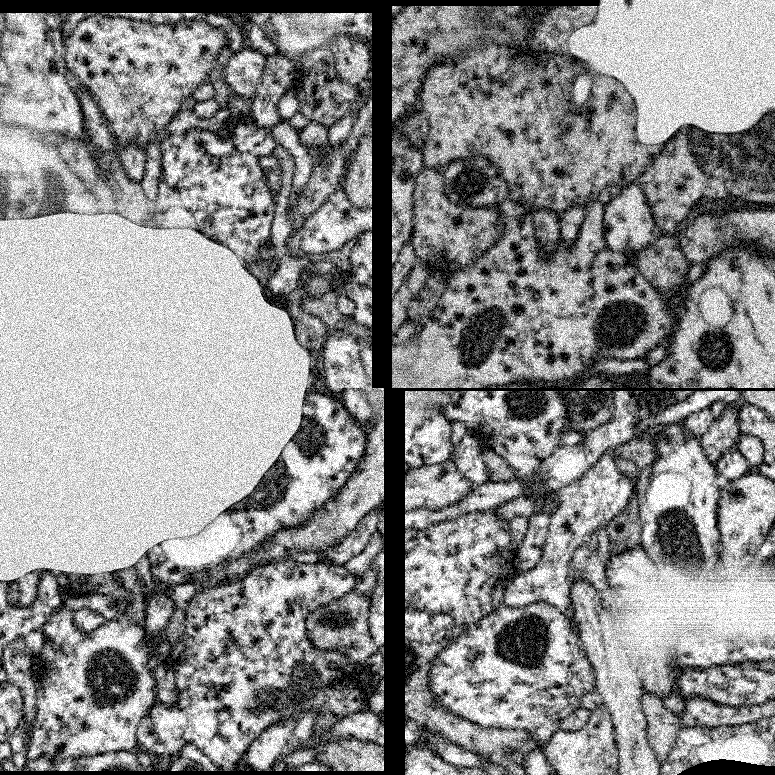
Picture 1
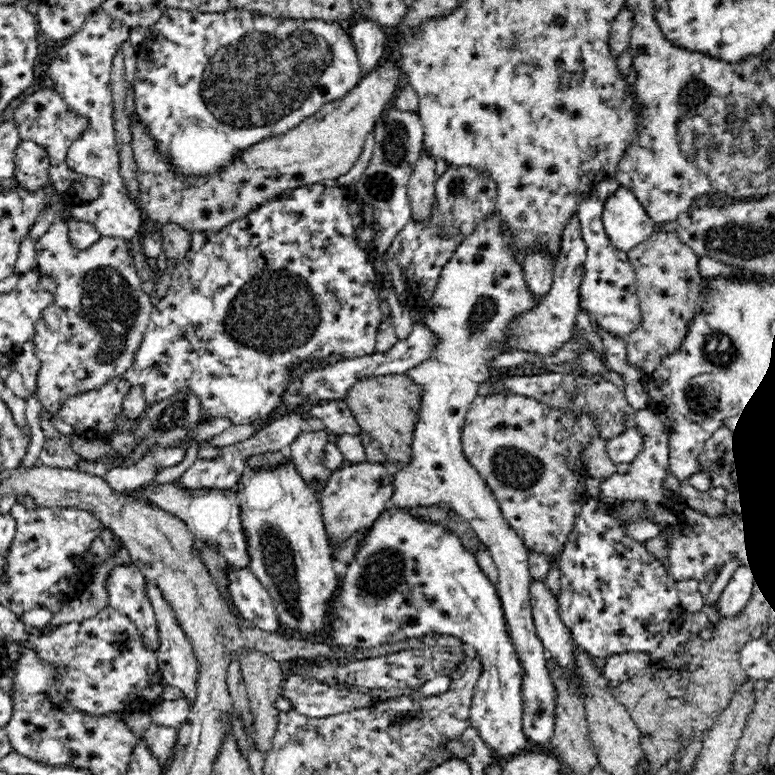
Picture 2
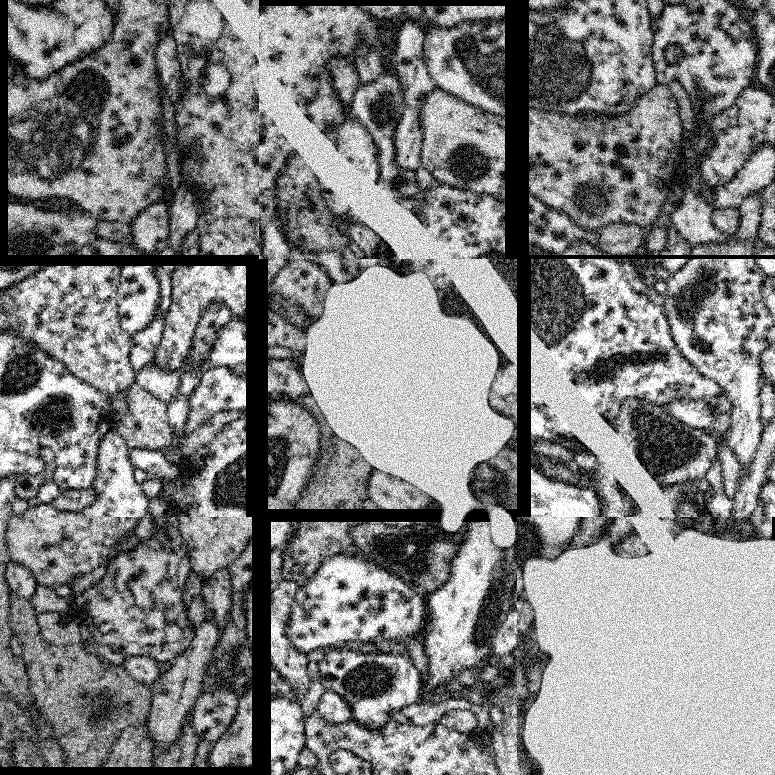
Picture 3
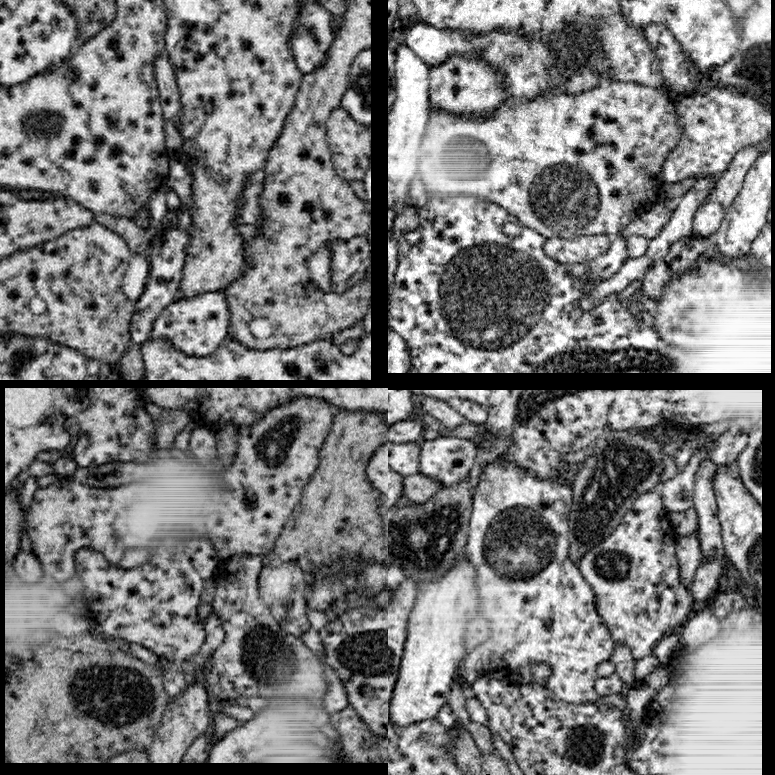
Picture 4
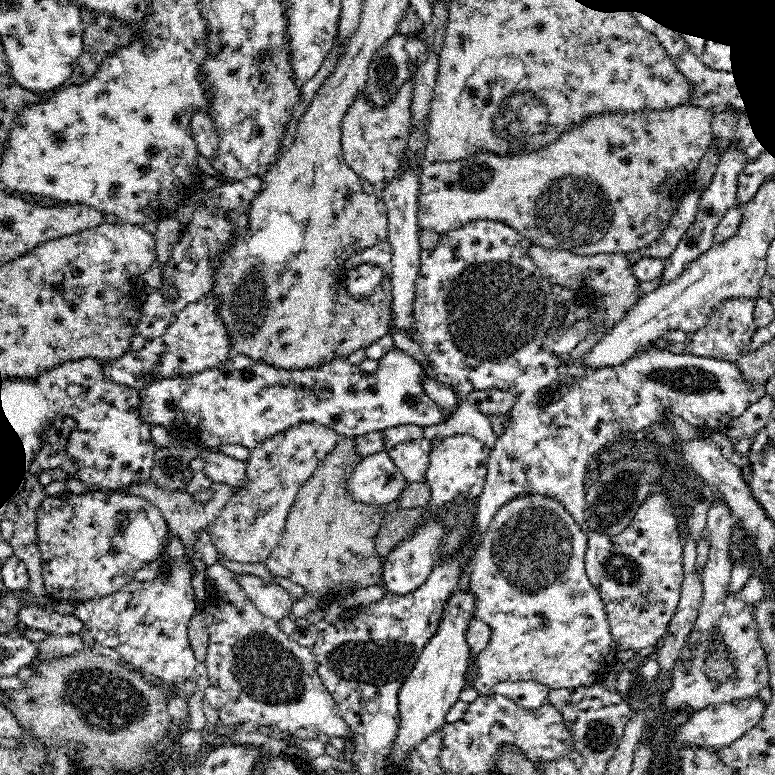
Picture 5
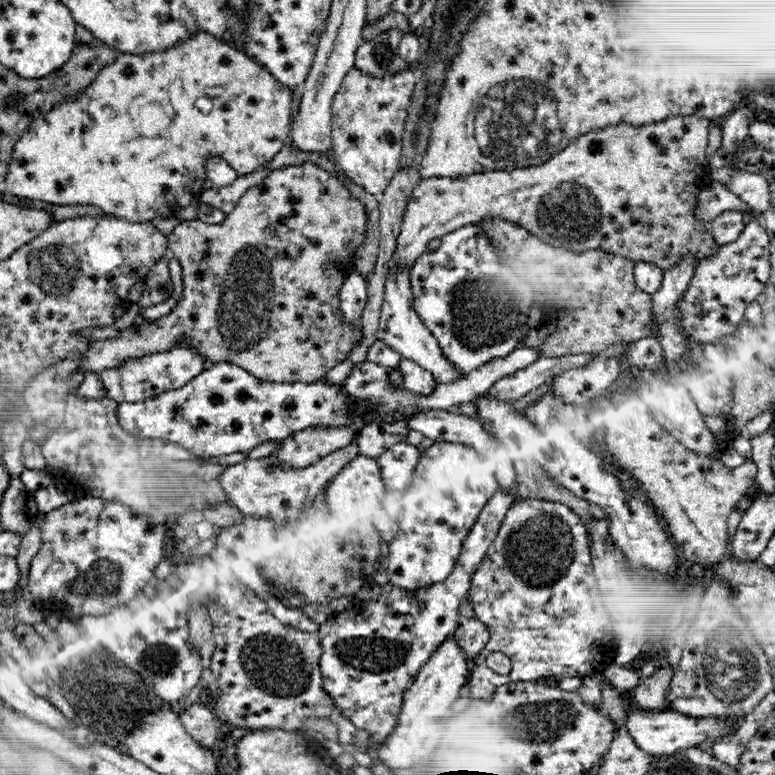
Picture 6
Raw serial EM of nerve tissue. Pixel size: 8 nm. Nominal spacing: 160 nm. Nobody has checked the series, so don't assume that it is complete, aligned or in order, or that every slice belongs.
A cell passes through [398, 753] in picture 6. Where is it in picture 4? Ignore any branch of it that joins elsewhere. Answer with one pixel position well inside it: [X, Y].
[434, 646]

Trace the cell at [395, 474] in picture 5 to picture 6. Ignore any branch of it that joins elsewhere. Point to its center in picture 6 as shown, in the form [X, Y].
[361, 484]

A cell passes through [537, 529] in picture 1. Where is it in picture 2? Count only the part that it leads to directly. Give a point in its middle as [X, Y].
[124, 589]

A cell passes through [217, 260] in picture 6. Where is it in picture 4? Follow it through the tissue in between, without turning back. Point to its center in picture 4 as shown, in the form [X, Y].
[305, 205]

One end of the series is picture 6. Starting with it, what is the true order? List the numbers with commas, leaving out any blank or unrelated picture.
6, 5, 4, 3, 2, 1

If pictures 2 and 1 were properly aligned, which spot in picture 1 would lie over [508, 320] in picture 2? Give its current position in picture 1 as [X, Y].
[512, 326]

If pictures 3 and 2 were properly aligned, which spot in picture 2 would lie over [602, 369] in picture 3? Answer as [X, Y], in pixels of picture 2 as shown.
[198, 379]

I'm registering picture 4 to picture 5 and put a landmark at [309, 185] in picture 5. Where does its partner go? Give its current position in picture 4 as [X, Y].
[292, 177]

